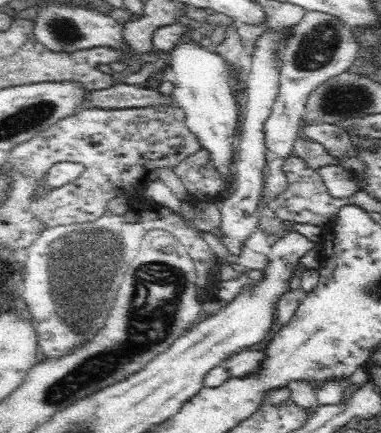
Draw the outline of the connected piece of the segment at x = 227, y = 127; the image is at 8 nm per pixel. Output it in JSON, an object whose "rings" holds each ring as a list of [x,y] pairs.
{"rings":[[[188,32],[182,34],[164,53],[168,55],[162,64],[164,71],[167,72],[165,77],[174,84],[170,98],[182,108],[186,125],[197,134],[200,144],[211,152],[211,159],[228,183],[241,114],[239,105],[234,99],[234,89],[228,83],[227,63],[222,56],[213,52],[212,48],[204,48],[202,44],[192,40]]]}

